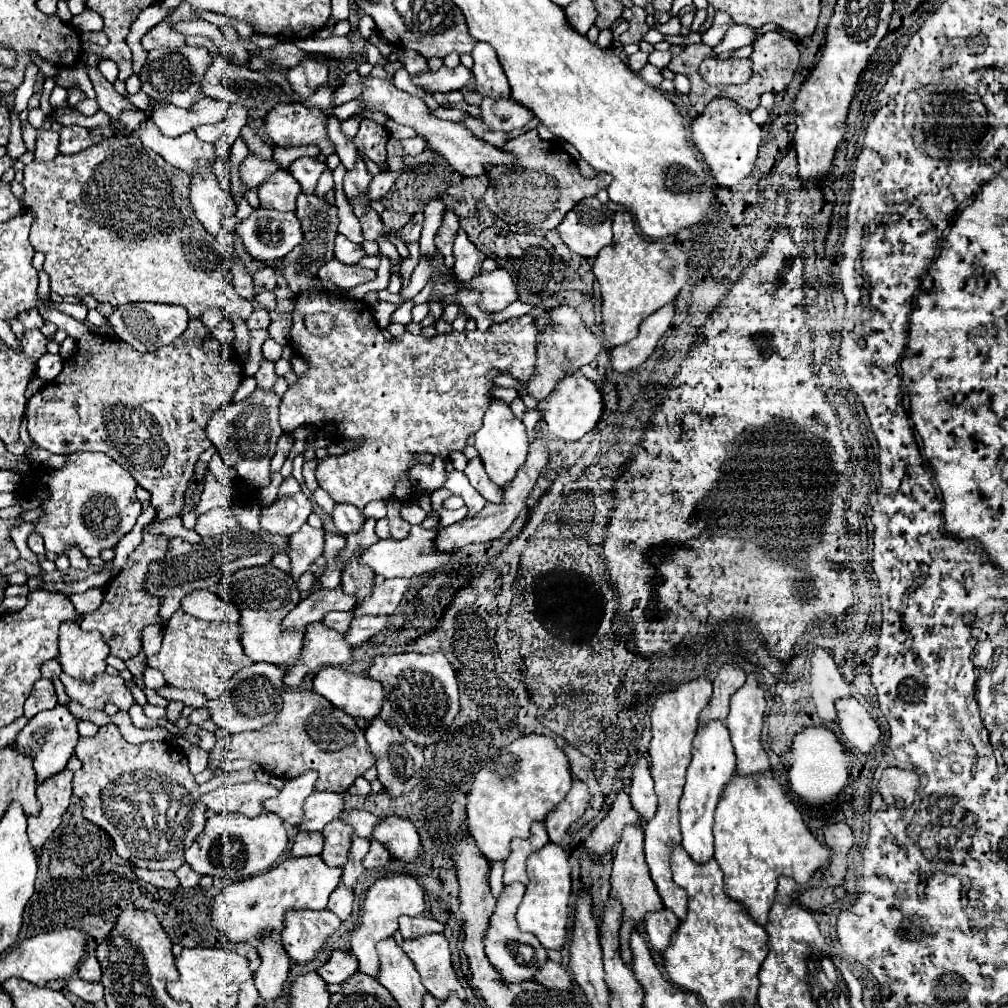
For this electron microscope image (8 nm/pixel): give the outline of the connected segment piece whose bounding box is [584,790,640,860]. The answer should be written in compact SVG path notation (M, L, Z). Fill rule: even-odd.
M620 790L616 794L616 800L612 802L608 814L600 820L600 824L590 832L590 836L584 840L590 856L594 860L602 858L604 854L612 852L620 840L620 832L626 824L632 824L640 818L640 814L634 810L630 802L630 794Z

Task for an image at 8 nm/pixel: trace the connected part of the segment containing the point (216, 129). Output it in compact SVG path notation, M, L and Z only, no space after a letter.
M208 124L208 126L198 126L198 130L194 130L204 142L210 144L218 144L224 136L224 130L220 128L220 124Z

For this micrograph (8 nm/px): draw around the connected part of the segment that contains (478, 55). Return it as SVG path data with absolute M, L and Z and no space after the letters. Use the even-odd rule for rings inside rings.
M478 42L474 52L474 90L480 96L488 96L488 98L510 98L510 86L508 86L508 78L496 58L496 52L490 44L486 42Z

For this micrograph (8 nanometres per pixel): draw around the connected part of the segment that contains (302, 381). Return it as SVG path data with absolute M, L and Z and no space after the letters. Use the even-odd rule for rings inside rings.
M304 292L304 294L298 294L296 300L294 300L294 322L292 322L292 328L290 328L290 344L292 348L296 348L296 354L308 362L308 370L304 374L298 376L298 382L288 386L286 394L282 396L282 402L280 402L280 426L284 432L292 432L296 426L300 426L302 422L304 424L312 424L312 426L318 426L318 428L332 428L332 430L324 430L326 434L344 434L344 436L358 436L358 438L364 438L364 444L354 450L354 452L348 452L348 454L342 454L342 456L336 456L336 458L326 458L320 462L318 470L316 470L316 480L318 484L336 500L336 502L350 502L354 504L356 508L364 508L368 502L372 500L386 500L392 496L392 488L396 486L396 482L416 464L414 460L414 452L428 452L432 456L442 456L444 460L448 460L450 452L452 450L464 450L466 446L466 440L470 434L478 432L478 428L482 426L482 416L486 412L486 408L490 406L490 390L494 388L492 386L492 378L496 374L502 374L502 372L510 372L514 378L518 378L522 382L522 386L526 388L526 380L534 374L534 360L536 360L536 336L538 336L538 330L534 328L534 316L532 314L524 314L520 318L510 318L506 320L504 324L494 324L490 326L488 332L450 332L450 334L444 334L444 336L434 336L434 338L424 338L422 334L414 336L414 334L408 334L404 332L404 336L396 338L394 342L388 342L384 336L382 336L382 330L378 328L378 324L374 322L374 316L370 312L370 306L362 304L362 300L352 300L344 294L334 294L334 292ZM318 312L328 312L334 316L334 328L328 336L320 338L320 336L312 336L306 326L304 326L304 316L308 314L318 314Z

